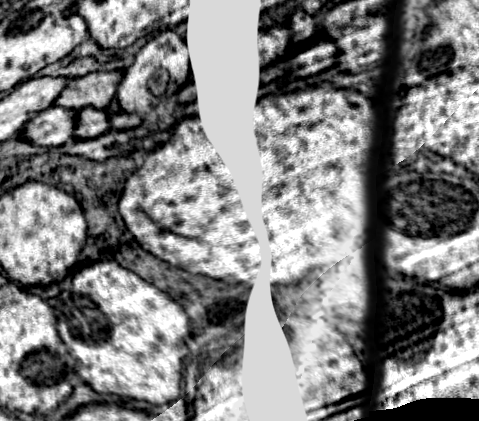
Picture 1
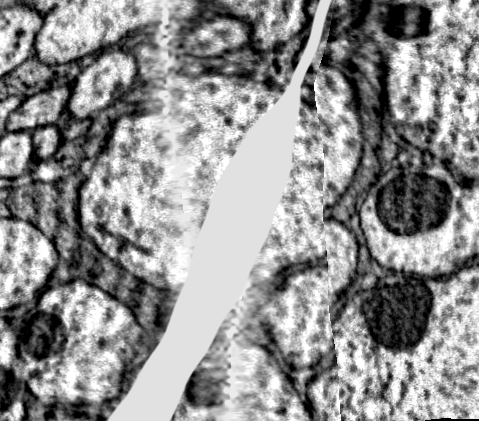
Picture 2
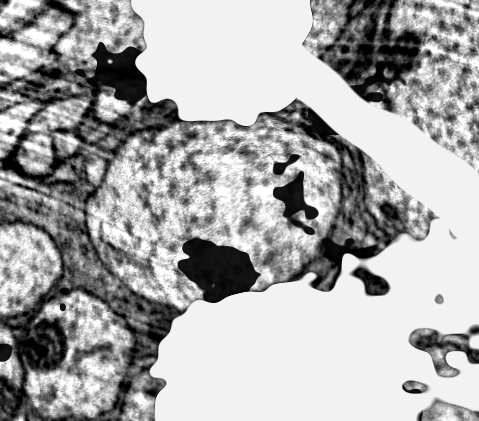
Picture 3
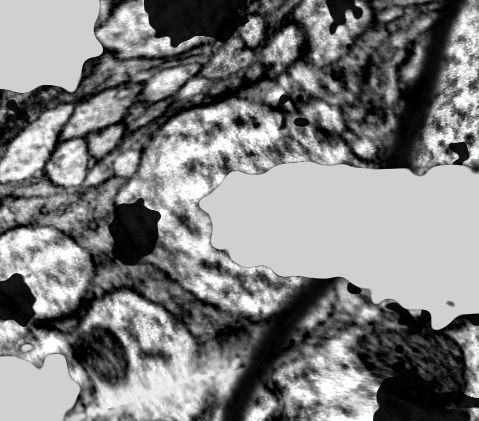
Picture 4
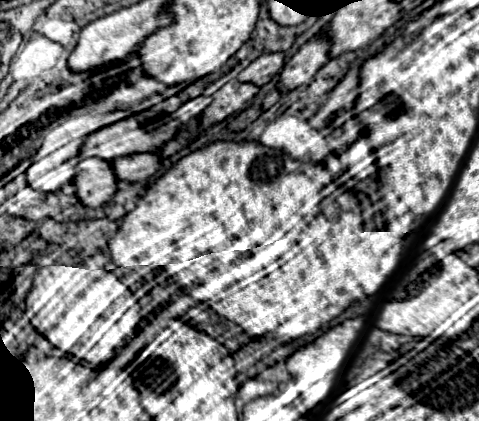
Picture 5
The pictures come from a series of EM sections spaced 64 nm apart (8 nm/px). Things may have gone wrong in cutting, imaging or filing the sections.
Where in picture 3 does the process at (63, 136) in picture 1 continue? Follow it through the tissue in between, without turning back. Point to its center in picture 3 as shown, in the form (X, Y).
(36, 156)

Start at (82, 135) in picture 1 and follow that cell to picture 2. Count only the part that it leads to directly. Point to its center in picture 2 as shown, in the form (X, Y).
(45, 140)

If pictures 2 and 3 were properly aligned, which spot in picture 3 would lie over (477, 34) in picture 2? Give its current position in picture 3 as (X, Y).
(470, 64)

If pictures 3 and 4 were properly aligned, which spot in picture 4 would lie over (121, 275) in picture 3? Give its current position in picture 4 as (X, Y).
(182, 276)

